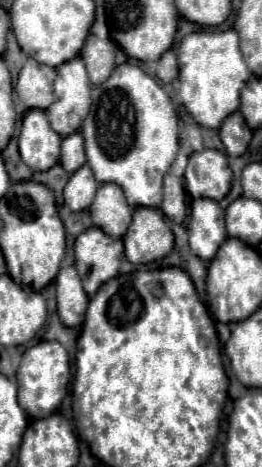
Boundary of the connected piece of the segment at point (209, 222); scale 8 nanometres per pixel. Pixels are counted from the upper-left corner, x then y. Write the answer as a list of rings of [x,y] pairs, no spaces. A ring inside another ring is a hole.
[[[194,199],[190,209],[190,249],[200,259],[210,261],[226,239],[224,209],[214,199]]]

